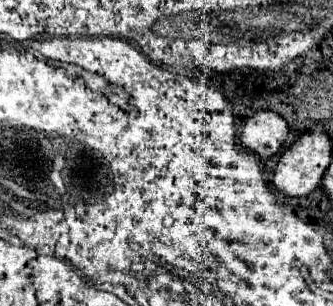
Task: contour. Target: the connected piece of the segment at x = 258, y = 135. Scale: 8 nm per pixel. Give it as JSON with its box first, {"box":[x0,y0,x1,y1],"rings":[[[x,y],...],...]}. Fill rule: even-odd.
{"box":[241,111,289,157],"rings":[[[257,111],[251,115],[241,133],[241,145],[261,157],[275,155],[289,135],[289,123],[275,111]]]}

